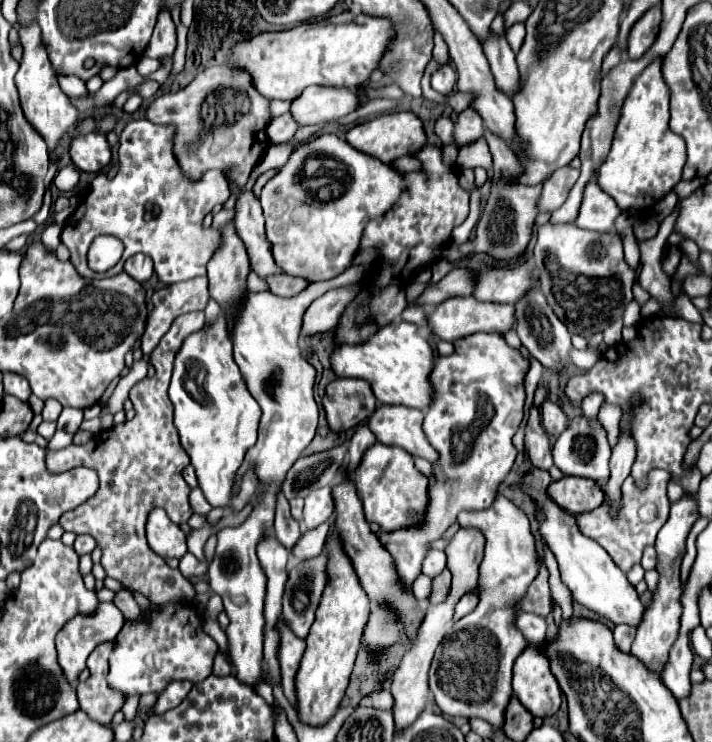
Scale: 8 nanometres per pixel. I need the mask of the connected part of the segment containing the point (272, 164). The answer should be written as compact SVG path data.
M296 142L292 143L281 143L281 144L271 144L266 150L260 163L255 167L250 175L248 182L242 186L243 190L252 190L252 187L256 179L264 172L272 169L278 168L285 165L288 161L291 151L296 146Z

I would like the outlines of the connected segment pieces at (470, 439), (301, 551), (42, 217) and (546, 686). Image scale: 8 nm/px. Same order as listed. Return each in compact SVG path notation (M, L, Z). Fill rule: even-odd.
M497 333L467 335L463 339L457 339L453 345L455 345L455 351L445 357L439 355L429 375L433 395L431 395L431 405L425 409L423 431L429 443L437 449L439 461L433 465L435 479L429 485L429 507L427 507L425 523L421 527L407 527L407 529L397 529L397 531L379 535L379 541L395 557L397 573L407 587L411 587L415 577L421 573L421 563L427 555L427 543L439 539L447 531L447 527L457 521L459 511L463 509L479 511L479 509L487 509L493 503L499 483L505 479L505 475L509 473L517 457L513 435L517 433L525 417L523 383L529 371L529 359L523 357L519 349L509 347L505 341L505 335L497 335Z
M325 521L325 523L321 523L315 529L307 529L301 535L301 539L297 541L297 545L291 549L293 557L303 563L305 559L313 559L313 557L321 555L323 545L325 545L325 537L327 537L329 529L331 529L331 521Z
M49 188L46 189L41 209L33 216L33 220L38 224L44 224L49 219L52 207L52 195Z
M527 645L513 667L513 693L533 717L553 717L561 705L561 691L549 669L549 659Z

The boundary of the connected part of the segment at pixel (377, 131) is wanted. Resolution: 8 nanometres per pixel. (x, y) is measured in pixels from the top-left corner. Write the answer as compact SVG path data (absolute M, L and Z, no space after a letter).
M399 111L399 113L389 113L389 115L381 115L373 121L365 121L357 127L353 127L347 133L347 141L359 149L365 151L377 159L381 159L383 163L393 163L399 157L405 155L415 155L417 151L423 149L427 137L425 137L425 129L421 119L413 113L413 111Z

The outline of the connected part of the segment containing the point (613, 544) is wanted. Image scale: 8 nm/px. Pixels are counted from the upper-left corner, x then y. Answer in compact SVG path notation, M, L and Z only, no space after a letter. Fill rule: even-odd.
M655 469L649 471L647 475L647 487L637 487L631 475L625 479L621 487L621 513L617 515L617 519L611 519L607 513L607 503L603 503L601 507L597 507L595 511L589 513L581 513L575 515L579 531L591 539L595 539L615 561L615 565L621 571L629 571L635 563L641 561L643 549L647 545L655 543L655 537L659 533L659 529L665 525L667 517L669 517L669 499L667 499L667 483L669 483L671 475L663 469Z

